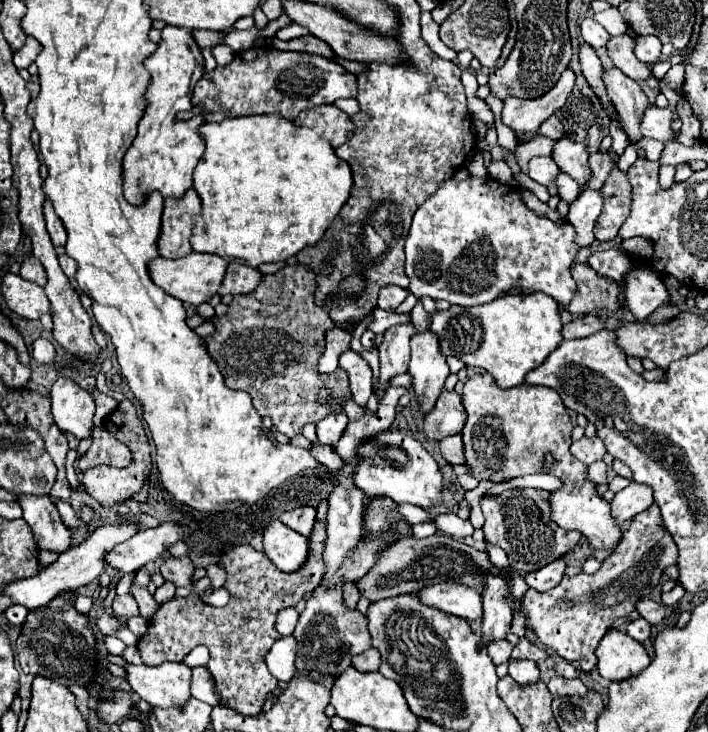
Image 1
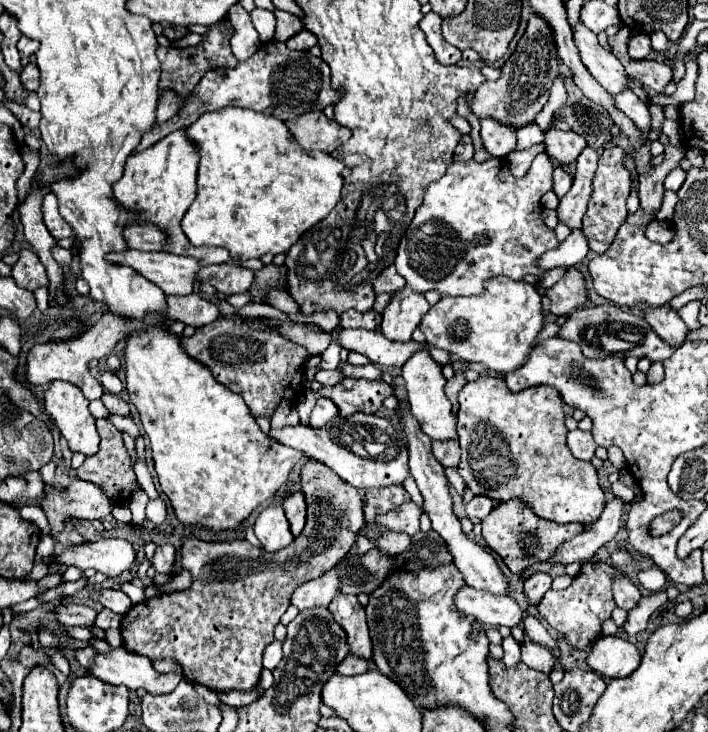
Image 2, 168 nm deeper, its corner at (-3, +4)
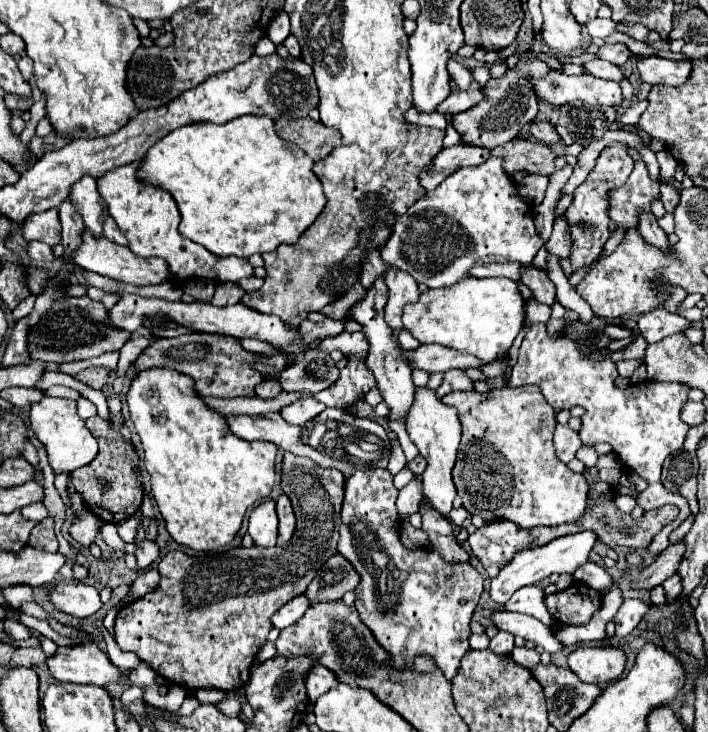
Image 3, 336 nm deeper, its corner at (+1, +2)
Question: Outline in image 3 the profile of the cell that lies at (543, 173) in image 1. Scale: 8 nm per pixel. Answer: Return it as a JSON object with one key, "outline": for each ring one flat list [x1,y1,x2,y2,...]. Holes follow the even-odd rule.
{"outline":[[488,158,486,164,466,166,450,174,438,188,426,192,402,214,394,226,394,234,382,250,382,260,402,272,408,272,418,284,430,288,450,288,470,276,472,266,494,262,530,264,544,240,538,236,532,218,532,204,518,194,518,186,504,172,504,158]]}

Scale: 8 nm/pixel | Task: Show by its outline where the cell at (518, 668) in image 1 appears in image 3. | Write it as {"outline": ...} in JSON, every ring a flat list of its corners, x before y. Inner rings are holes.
{"outline":[[498,632,492,640,490,640,490,650,494,654,510,654,514,648,514,636,510,632]]}

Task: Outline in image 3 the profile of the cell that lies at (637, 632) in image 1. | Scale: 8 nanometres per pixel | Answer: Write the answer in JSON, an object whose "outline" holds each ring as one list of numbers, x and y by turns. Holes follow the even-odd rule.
{"outline":[[628,598,624,600,624,604,620,606,620,610,614,616,616,622,616,636,624,638,628,636,644,618,644,614,650,610,650,604,646,604,640,598]]}

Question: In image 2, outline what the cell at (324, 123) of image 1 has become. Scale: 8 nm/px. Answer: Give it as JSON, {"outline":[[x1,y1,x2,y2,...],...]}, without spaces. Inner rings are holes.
{"outline":[[306,112,298,118,284,122,292,136,298,140,302,148,334,152,342,142,350,140,352,132,332,120,328,120,322,112]]}

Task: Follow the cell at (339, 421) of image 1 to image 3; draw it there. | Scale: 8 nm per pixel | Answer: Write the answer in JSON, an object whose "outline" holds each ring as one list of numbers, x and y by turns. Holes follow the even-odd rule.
{"outline":[[300,398,298,402,286,406,280,410,282,418,290,424,306,424,310,420,314,420,326,406,322,406,320,402,314,402,314,398]]}

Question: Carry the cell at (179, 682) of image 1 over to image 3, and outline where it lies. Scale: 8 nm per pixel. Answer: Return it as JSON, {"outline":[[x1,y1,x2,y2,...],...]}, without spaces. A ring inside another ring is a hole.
{"outline":[[78,644,74,648,58,648,54,658,46,660,52,676,60,682,108,686,114,682,126,682,128,674,114,666,98,644]]}

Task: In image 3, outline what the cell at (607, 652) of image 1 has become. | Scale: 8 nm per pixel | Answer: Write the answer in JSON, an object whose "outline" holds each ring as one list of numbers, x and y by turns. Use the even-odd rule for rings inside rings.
{"outline":[[580,646,568,656,568,666,584,682,606,686,626,668,626,654,618,646]]}

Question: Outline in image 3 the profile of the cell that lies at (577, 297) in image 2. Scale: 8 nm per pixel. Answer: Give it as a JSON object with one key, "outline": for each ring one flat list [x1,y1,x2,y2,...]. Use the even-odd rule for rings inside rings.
{"outline":[[538,268,526,270,526,274,522,274,520,282,524,282,532,290,532,294,538,302,548,304,548,306,552,306,556,302,556,286,550,280,546,270,538,270]]}

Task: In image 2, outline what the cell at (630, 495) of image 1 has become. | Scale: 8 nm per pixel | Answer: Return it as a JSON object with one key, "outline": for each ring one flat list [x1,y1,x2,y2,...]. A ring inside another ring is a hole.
{"outline":[[618,498,608,500,602,516,594,522,588,524,584,528,584,532,580,532,578,536,574,536,574,540,566,540,566,544,558,546,558,550,554,554,550,554,548,562,550,564,574,564,574,562,588,562,592,560,592,556,598,552,600,546,608,544,620,530,620,516,624,512,626,504]]}

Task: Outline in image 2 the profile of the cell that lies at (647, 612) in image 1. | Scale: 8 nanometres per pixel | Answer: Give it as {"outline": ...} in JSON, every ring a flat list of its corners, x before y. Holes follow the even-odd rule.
{"outline":[[614,574,612,592,614,592,614,600,616,600,618,608,624,608,624,610,634,608,638,604,638,600,640,600,640,590,626,576]]}

